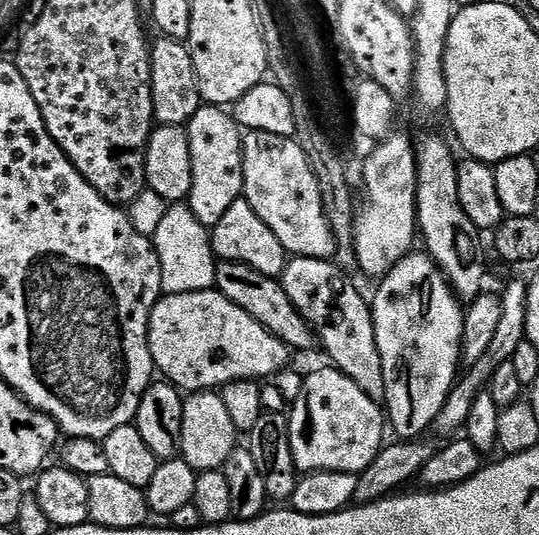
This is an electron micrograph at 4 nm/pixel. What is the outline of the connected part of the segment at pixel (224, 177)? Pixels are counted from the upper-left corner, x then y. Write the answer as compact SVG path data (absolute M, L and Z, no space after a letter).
M202 104L198 108L198 112L194 112L194 116L189 120L186 127L188 132L188 139L190 140L190 164L194 168L194 184L190 184L190 196L186 203L189 210L194 212L194 216L204 226L209 228L216 226L218 220L222 220L222 215L226 213L230 208L230 204L234 204L242 197L244 192L244 134L242 133L242 127L239 122L236 121L235 117L225 107L222 106L209 106Z

